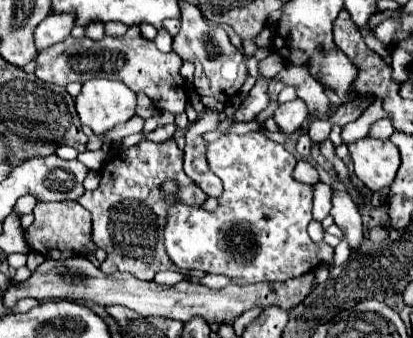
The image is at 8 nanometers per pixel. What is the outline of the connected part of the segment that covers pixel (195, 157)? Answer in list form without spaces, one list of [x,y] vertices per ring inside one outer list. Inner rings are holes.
[[[206,111],[198,121],[194,121],[186,131],[186,147],[184,147],[184,171],[186,175],[210,197],[220,197],[224,187],[220,177],[210,171],[206,159],[206,131],[218,131],[220,119],[216,111]]]

